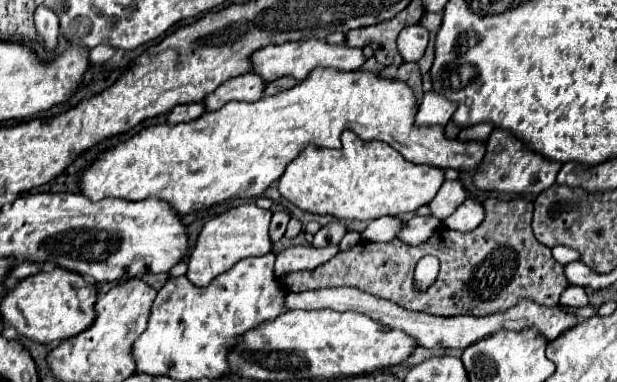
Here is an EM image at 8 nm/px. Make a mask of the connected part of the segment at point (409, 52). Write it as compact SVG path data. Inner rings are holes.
M421 24L404 27L398 35L398 51L404 61L418 61L428 45L428 31Z

